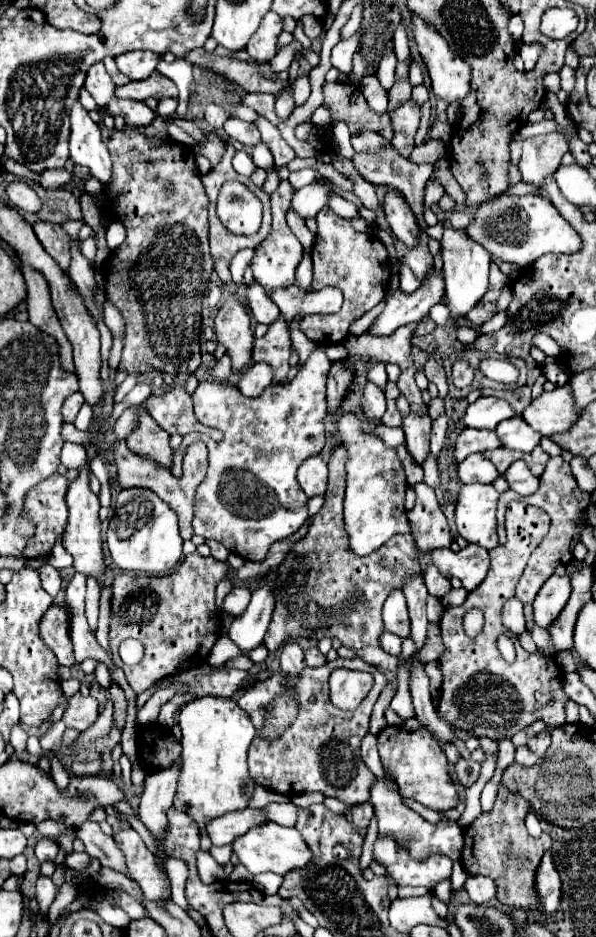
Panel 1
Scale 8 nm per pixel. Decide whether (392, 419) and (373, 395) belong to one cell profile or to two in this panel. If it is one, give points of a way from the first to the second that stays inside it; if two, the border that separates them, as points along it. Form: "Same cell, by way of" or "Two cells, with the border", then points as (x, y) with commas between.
Two cells, with the border (381, 420), (382, 415), (385, 413), (385, 408), (387, 408), (387, 400)

